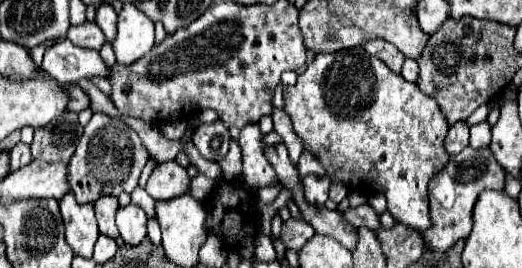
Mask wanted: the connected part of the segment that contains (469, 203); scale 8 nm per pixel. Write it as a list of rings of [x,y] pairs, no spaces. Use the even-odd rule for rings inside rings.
[[[466,146],[460,154],[450,156],[448,164],[430,180],[428,198],[430,198],[430,220],[432,224],[422,230],[422,240],[426,250],[446,252],[458,240],[464,240],[472,230],[472,208],[482,190],[504,190],[504,176],[506,172],[496,162],[494,154],[488,148],[474,150]]]

